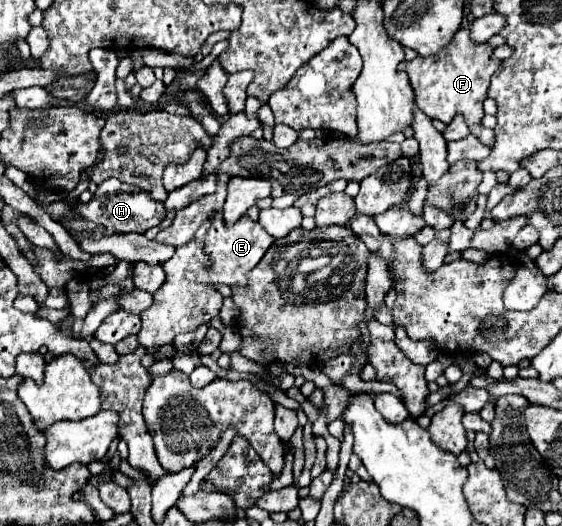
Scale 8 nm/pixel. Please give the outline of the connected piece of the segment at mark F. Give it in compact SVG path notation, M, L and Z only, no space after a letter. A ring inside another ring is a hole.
M460 29L450 45L436 53L430 59L414 59L414 61L402 61L398 69L402 69L416 95L418 107L430 117L438 119L442 123L450 123L458 113L466 117L466 125L480 123L484 117L482 103L486 99L490 77L494 71L498 71L500 61L490 59L492 49L488 45L476 45L470 41L470 33L466 29Z

